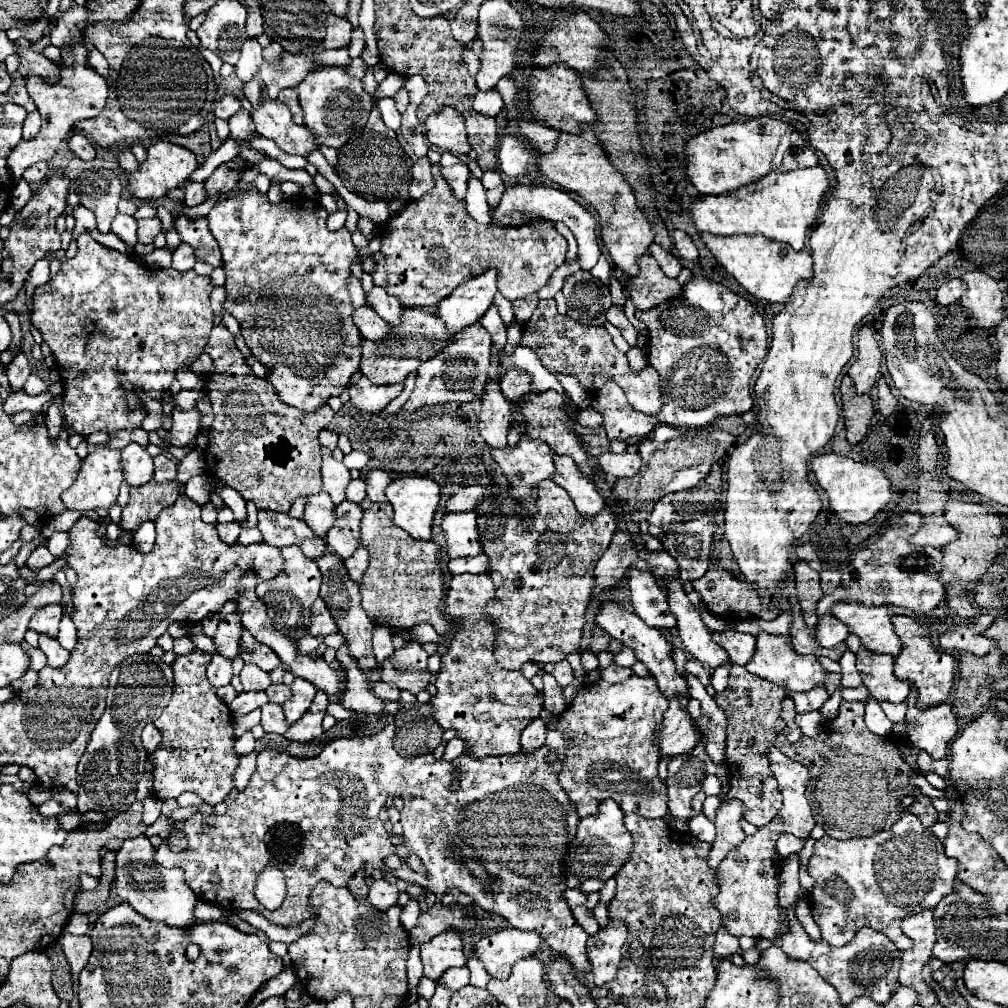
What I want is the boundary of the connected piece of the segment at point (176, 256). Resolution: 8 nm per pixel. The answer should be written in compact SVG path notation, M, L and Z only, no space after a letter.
M181 243L177 247L177 251L173 253L173 269L177 269L179 273L187 273L193 269L195 265L195 255L193 255L193 249L187 245L187 243Z

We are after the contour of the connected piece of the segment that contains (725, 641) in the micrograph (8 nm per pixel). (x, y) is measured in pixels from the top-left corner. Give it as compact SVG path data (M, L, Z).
M735 627L715 631L713 639L715 639L717 645L721 645L727 651L731 663L747 665L747 661L755 653L755 637L751 633L741 633Z

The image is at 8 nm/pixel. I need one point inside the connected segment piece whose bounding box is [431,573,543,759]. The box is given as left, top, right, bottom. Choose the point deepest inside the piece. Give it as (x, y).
(488, 706)

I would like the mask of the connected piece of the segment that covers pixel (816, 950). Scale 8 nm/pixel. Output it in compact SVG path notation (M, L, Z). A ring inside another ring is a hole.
M795 901L793 905L789 905L787 917L789 917L789 925L791 925L791 933L783 935L783 953L789 959L799 959L799 961L807 961L815 967L815 971L837 989L839 993L839 1003L849 1005L851 999L855 997L871 997L875 1003L885 1003L889 1001L889 997L895 993L895 989L899 987L899 963L901 963L901 951L887 939L887 935L863 927L847 945L843 947L831 947L827 941L811 941L807 937L807 933L803 931L799 919L795 917L795 907L799 905L799 901Z

